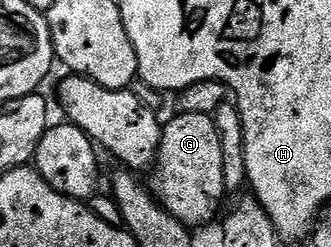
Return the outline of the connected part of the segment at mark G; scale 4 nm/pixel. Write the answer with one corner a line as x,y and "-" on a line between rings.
195,113
175,116
161,130
161,145
151,165
151,191
180,224
205,224
217,211
222,211
221,199
227,195
223,182
223,150
219,150
219,134
215,130
212,116

